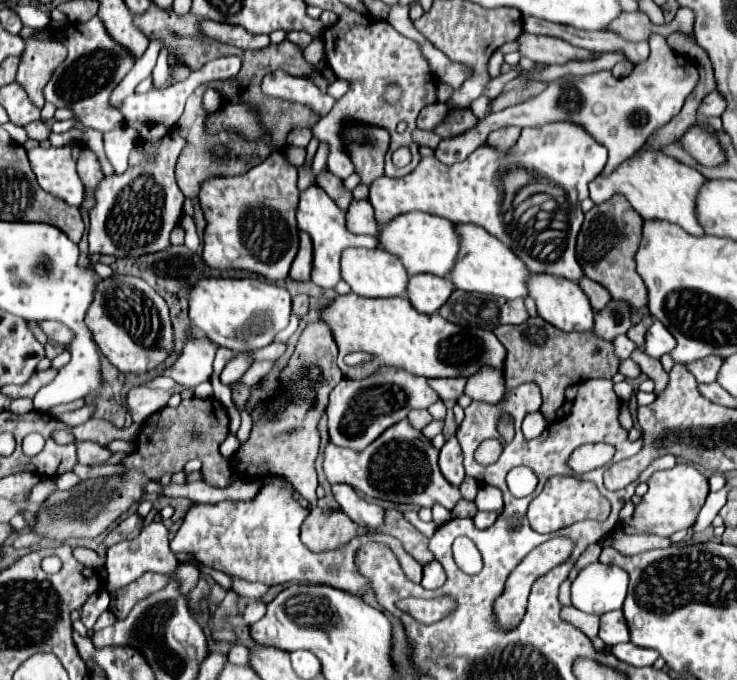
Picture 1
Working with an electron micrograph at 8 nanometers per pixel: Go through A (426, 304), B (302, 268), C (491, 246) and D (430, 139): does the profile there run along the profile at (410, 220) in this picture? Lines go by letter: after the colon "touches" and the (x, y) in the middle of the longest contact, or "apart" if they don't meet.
A: touches (428, 273)
B: apart
C: touches (457, 251)
D: apart

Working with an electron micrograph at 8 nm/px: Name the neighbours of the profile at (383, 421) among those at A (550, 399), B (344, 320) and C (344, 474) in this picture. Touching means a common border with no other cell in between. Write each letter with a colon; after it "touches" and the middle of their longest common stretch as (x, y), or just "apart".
A: apart
B: touches (387, 365)
C: touches (368, 444)

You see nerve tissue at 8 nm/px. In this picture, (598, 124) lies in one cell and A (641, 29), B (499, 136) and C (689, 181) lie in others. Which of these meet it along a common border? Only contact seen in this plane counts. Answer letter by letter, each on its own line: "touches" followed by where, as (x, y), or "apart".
A: touches (656, 34)
B: touches (500, 128)
C: touches (623, 160)

